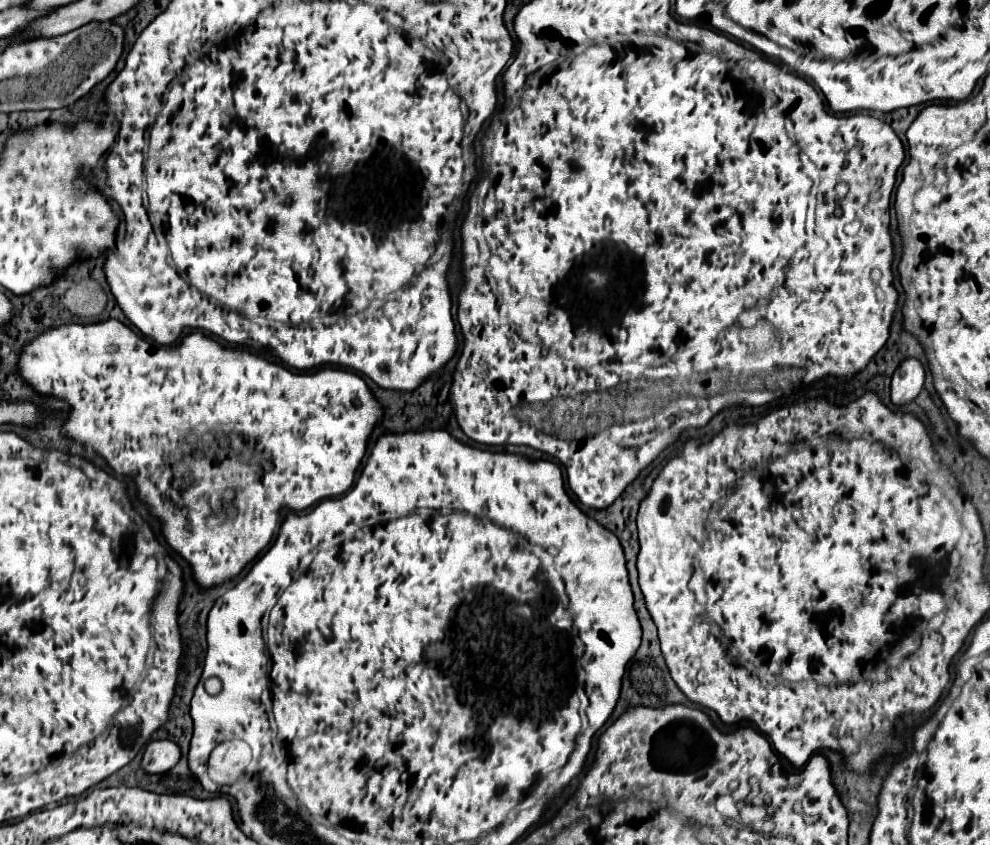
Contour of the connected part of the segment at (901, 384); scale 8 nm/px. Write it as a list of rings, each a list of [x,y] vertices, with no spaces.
[[[907,358],[899,364],[891,382],[891,400],[901,406],[917,398],[925,382],[925,368],[919,358]]]

